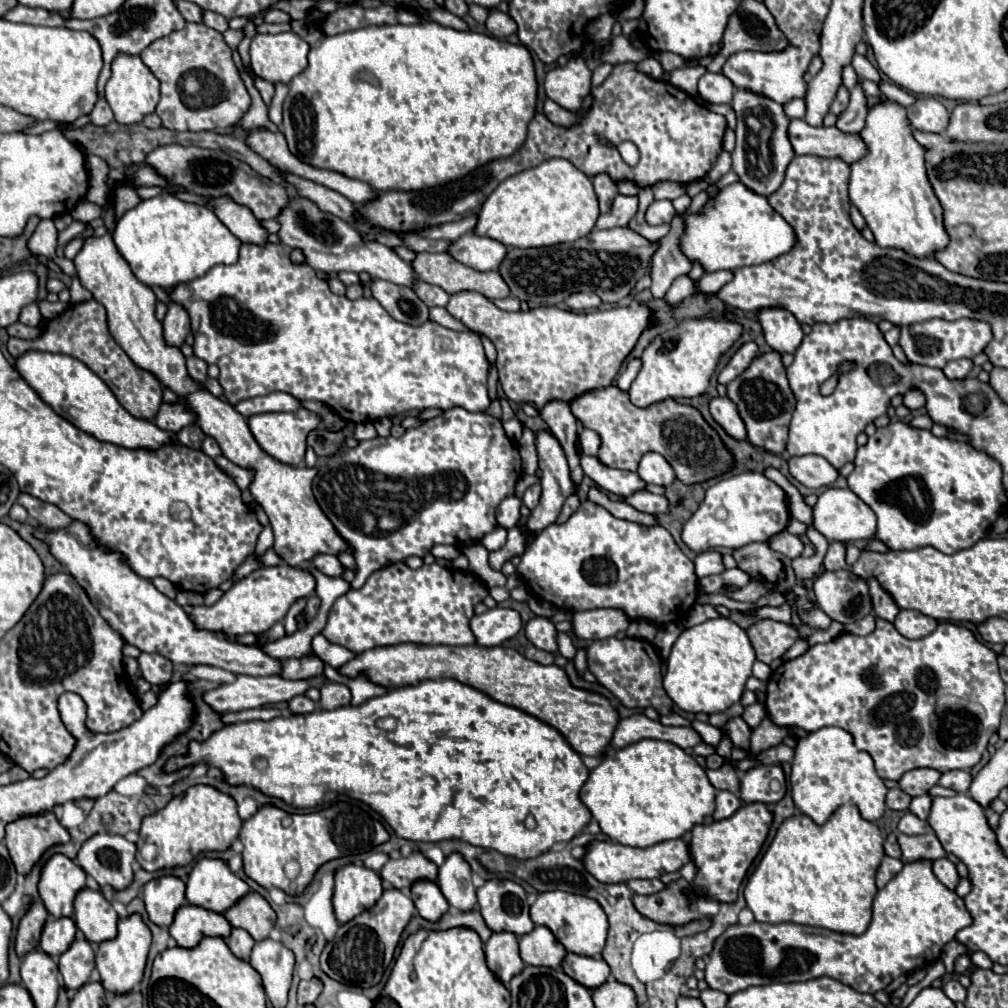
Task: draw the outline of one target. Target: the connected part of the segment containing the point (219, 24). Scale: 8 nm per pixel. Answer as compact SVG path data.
M204 10L204 12L202 12L202 22L204 22L206 26L218 30L218 32L226 32L226 30L228 30L228 20L226 20L224 16L216 14L216 12Z

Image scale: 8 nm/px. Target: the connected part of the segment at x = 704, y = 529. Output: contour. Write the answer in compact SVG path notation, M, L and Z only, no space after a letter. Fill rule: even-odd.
M746 472L740 476L720 480L718 484L714 484L706 490L702 504L698 506L698 510L692 514L692 518L682 528L682 542L696 554L700 554L700 550L706 552L710 548L742 548L752 542L768 542L774 534L782 532L786 528L788 520L790 520L790 512L788 512L788 504L786 504L786 492L778 484L768 480L764 474Z

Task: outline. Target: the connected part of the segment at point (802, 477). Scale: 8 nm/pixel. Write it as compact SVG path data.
M800 456L800 458L790 458L790 474L802 482L808 488L820 488L820 486L830 486L836 482L840 476L832 464L822 458L822 456Z

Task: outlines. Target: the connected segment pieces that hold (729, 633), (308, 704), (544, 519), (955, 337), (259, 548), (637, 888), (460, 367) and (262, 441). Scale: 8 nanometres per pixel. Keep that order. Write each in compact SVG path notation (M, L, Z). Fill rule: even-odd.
M730 618L706 620L686 628L672 646L672 658L666 662L664 688L672 702L684 712L716 714L728 710L740 700L746 680L752 676L754 648L746 632Z
M294 696L288 702L288 708L290 708L292 714L306 714L306 712L314 712L316 704L308 696Z
M540 430L536 434L536 450L538 450L538 464L542 470L542 498L540 504L532 510L528 518L528 530L544 530L548 524L556 522L560 508L568 494L574 492L574 484L570 480L570 468L560 448L560 442L552 432Z
M960 318L954 322L928 320L920 324L910 324L904 326L900 334L900 346L906 358L914 364L924 364L932 368L944 368L950 360L958 358L974 358L988 346L990 340L992 340L990 324L986 320L972 320L972 318Z
M264 526L264 530L260 532L260 536L258 536L258 544L256 544L256 556L264 556L264 552L272 546L272 542L274 542L274 534L272 534L272 528L270 526Z
M630 880L628 886L636 894L656 894L666 888L666 884L662 880Z
M242 244L240 248L240 258L236 264L230 266L214 266L208 274L204 274L202 278L198 278L198 282L186 282L174 288L174 292L170 294L170 298L178 304L182 304L192 320L192 330L196 336L196 352L198 358L202 358L206 364L216 364L220 368L220 376L218 382L224 390L224 396L230 404L238 404L240 400L248 400L248 398L256 398L256 396L264 396L270 392L288 392L292 396L296 396L298 400L318 400L328 404L330 408L336 410L336 414L340 418L344 418L346 422L354 422L354 424L362 424L368 420L378 420L384 416L396 416L400 412L406 410L424 410L424 408L454 408L460 406L468 412L486 412L486 408L490 406L490 398L488 398L488 390L486 390L486 380L488 380L488 360L484 356L484 348L480 342L480 336L476 336L474 332L456 332L450 328L444 328L436 322L426 322L424 326L410 326L404 322L394 320L380 304L376 298L358 298L358 300L348 300L346 296L336 296L334 292L330 292L328 282L316 276L314 268L308 268L308 264L296 264L290 260L290 248L284 248L282 244L266 244L266 246L258 246L258 244Z
M300 408L296 412L274 412L274 414L256 414L248 418L248 426L250 432L254 434L256 442L260 444L260 448L270 454L272 458L276 458L282 464L288 466L302 466L304 462L304 452L306 452L306 434L310 430L314 430L320 424L320 416Z

